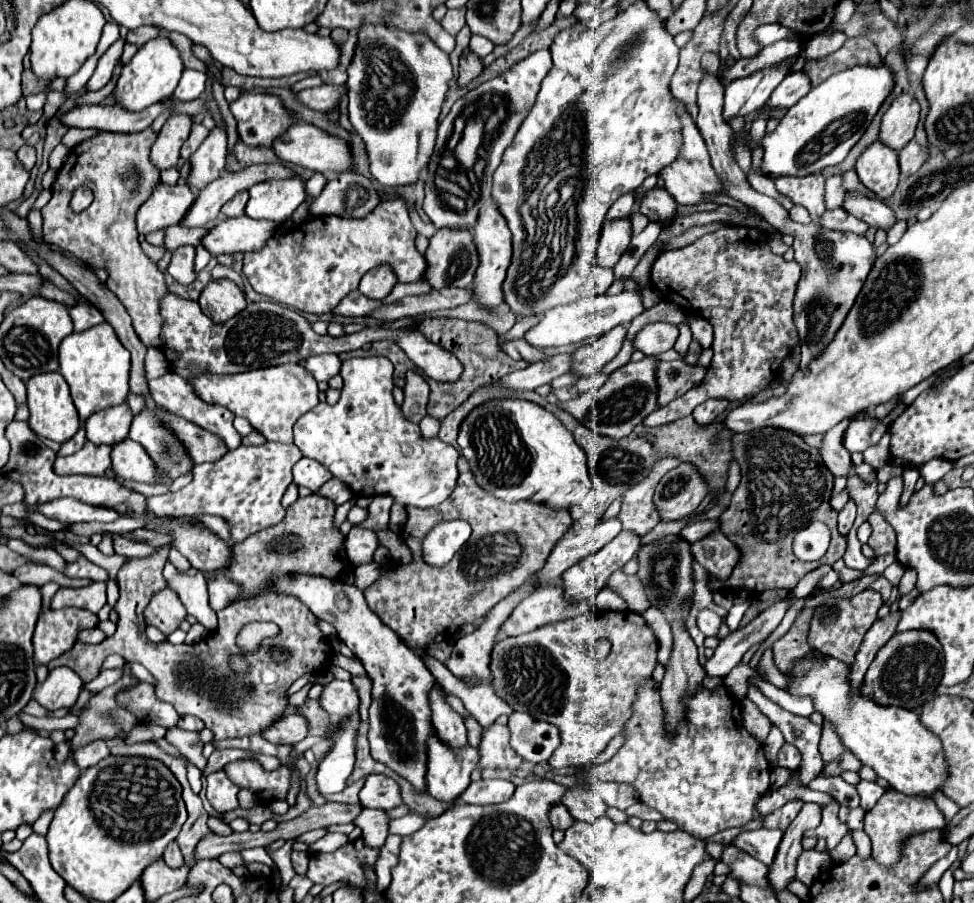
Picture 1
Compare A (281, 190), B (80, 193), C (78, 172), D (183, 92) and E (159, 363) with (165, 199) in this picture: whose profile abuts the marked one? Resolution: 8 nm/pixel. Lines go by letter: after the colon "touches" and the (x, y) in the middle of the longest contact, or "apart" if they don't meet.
A: apart
B: apart
C: touches (141, 205)
D: apart
E: apart

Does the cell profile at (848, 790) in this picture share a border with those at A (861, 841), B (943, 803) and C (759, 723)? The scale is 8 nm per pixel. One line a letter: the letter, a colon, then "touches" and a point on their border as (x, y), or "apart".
A: apart
B: apart
C: apart

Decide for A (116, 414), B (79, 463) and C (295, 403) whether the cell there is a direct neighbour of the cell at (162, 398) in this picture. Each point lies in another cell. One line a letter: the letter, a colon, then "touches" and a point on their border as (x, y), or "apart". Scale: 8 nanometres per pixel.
A: apart
B: apart
C: touches (208, 402)

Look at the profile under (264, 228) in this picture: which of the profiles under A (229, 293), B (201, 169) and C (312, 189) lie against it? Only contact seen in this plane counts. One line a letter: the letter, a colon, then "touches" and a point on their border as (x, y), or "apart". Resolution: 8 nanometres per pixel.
A: apart
B: apart
C: apart

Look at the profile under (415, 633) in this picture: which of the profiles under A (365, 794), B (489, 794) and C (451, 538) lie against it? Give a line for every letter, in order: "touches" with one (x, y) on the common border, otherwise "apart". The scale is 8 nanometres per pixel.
A: apart
B: apart
C: touches (456, 552)

